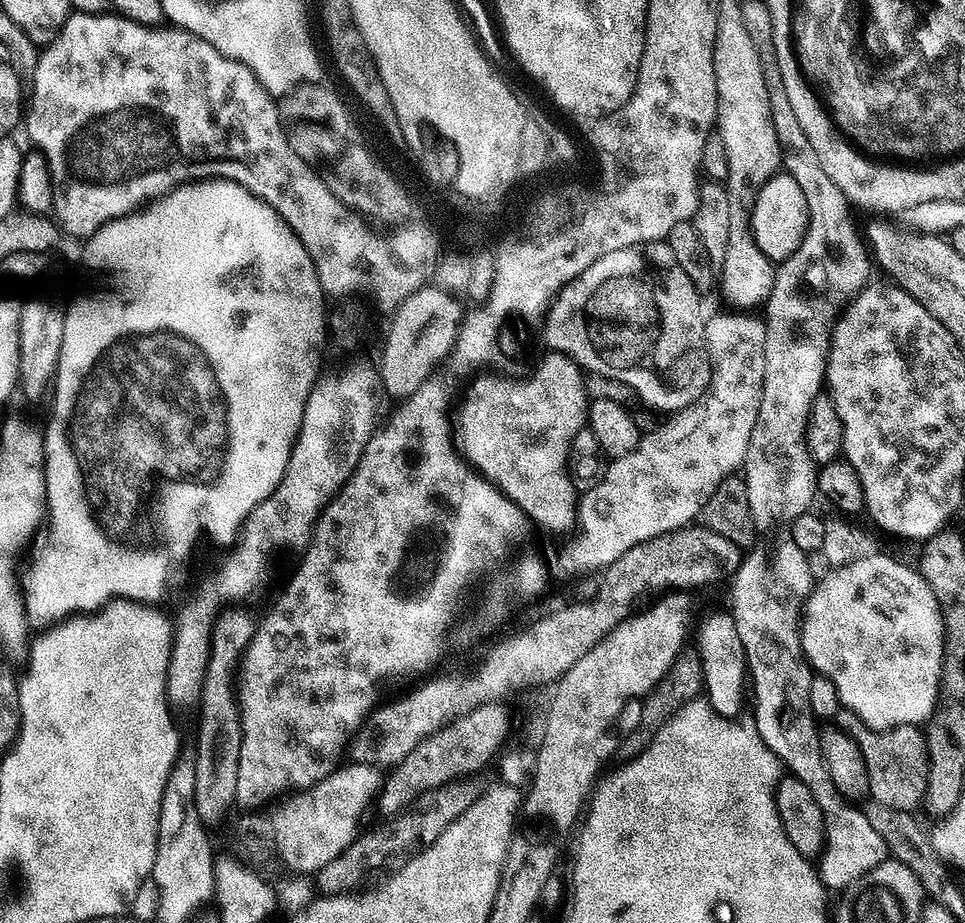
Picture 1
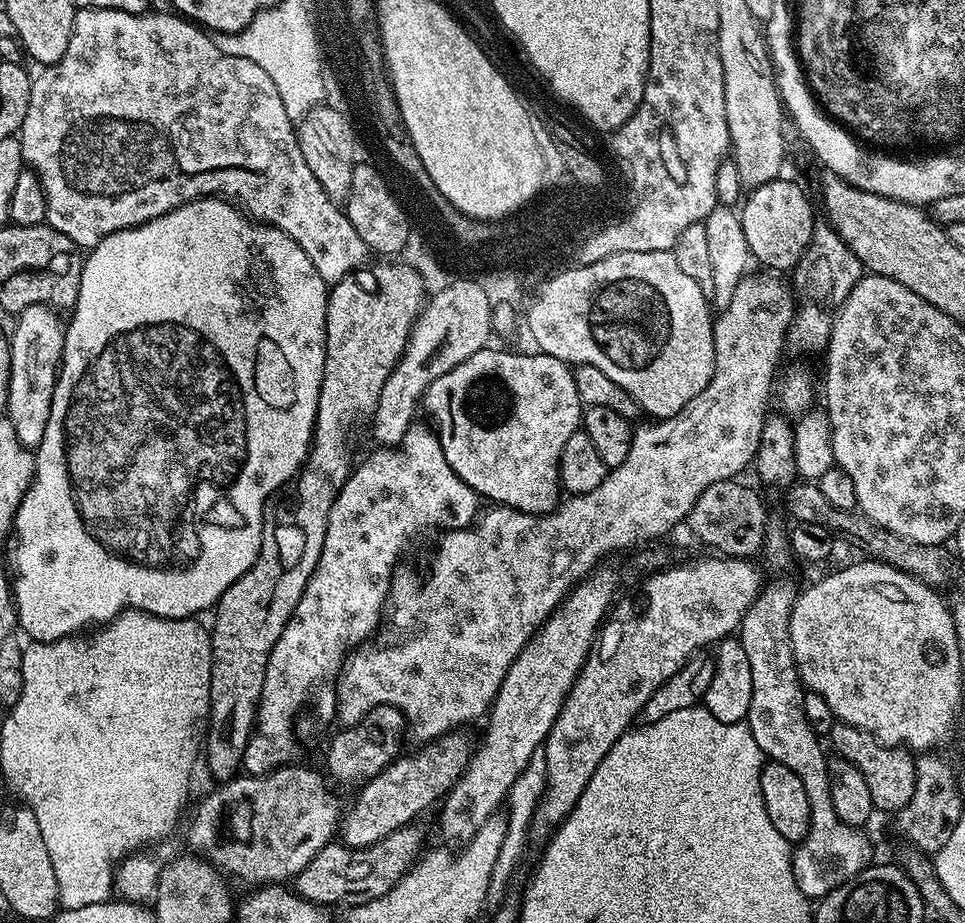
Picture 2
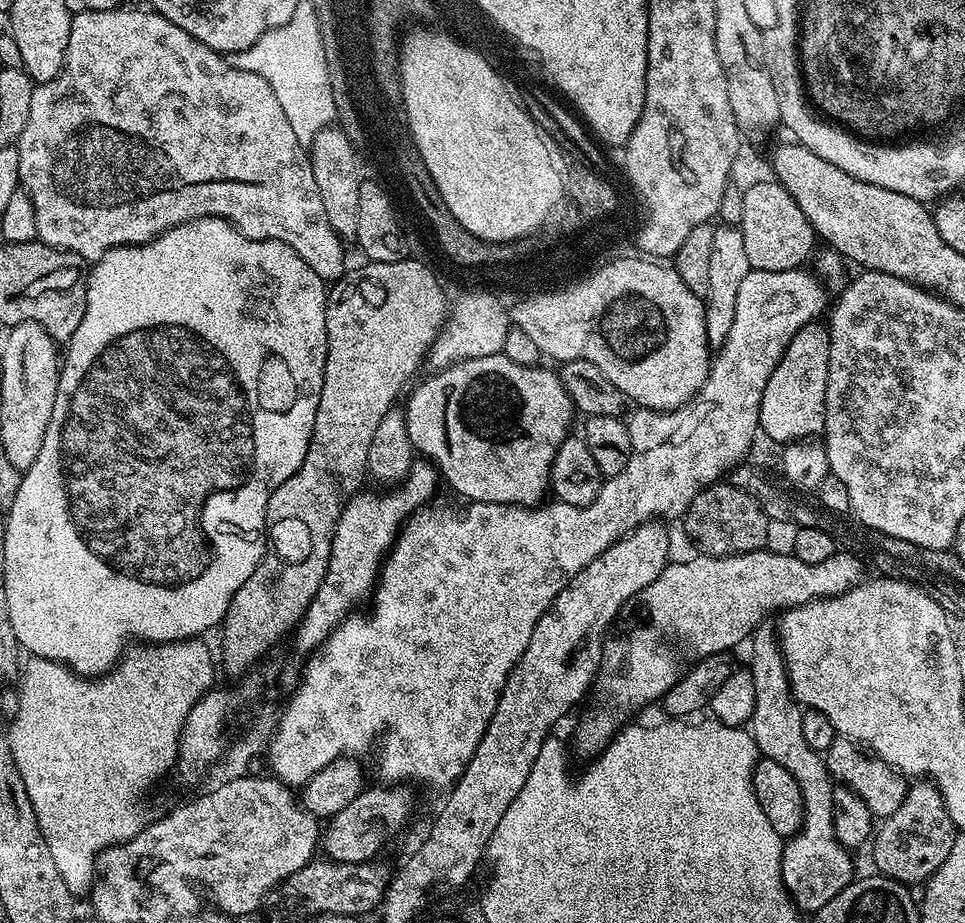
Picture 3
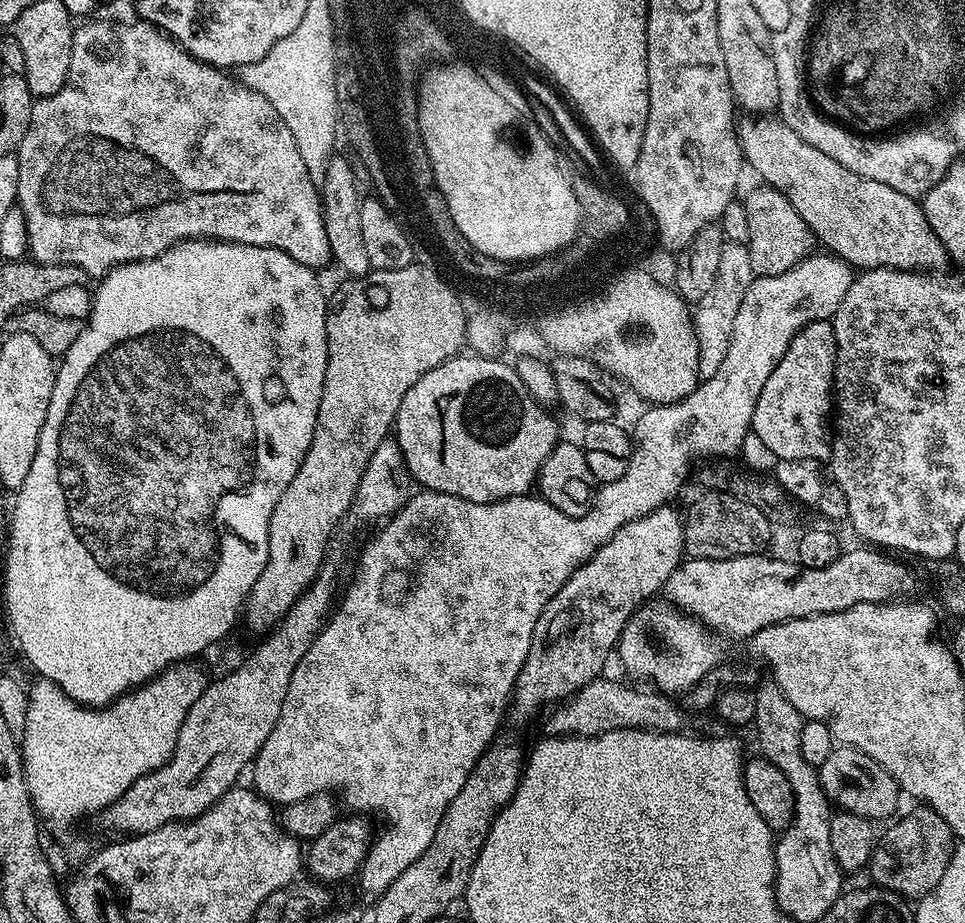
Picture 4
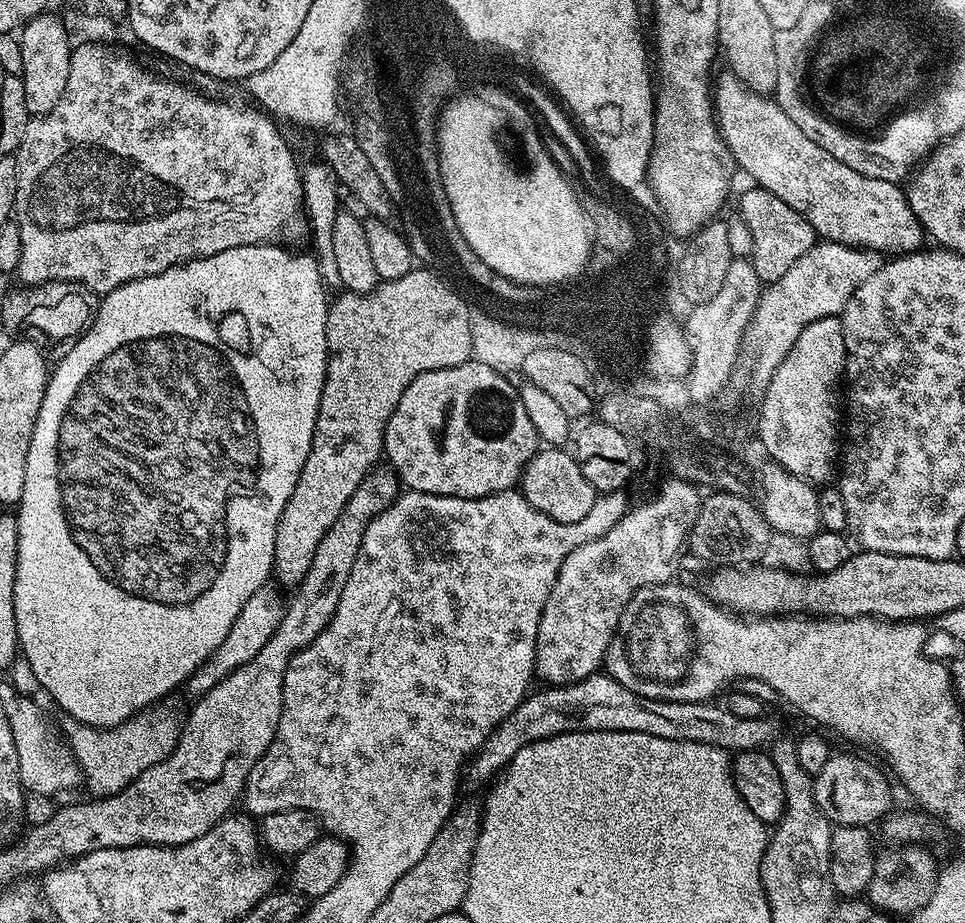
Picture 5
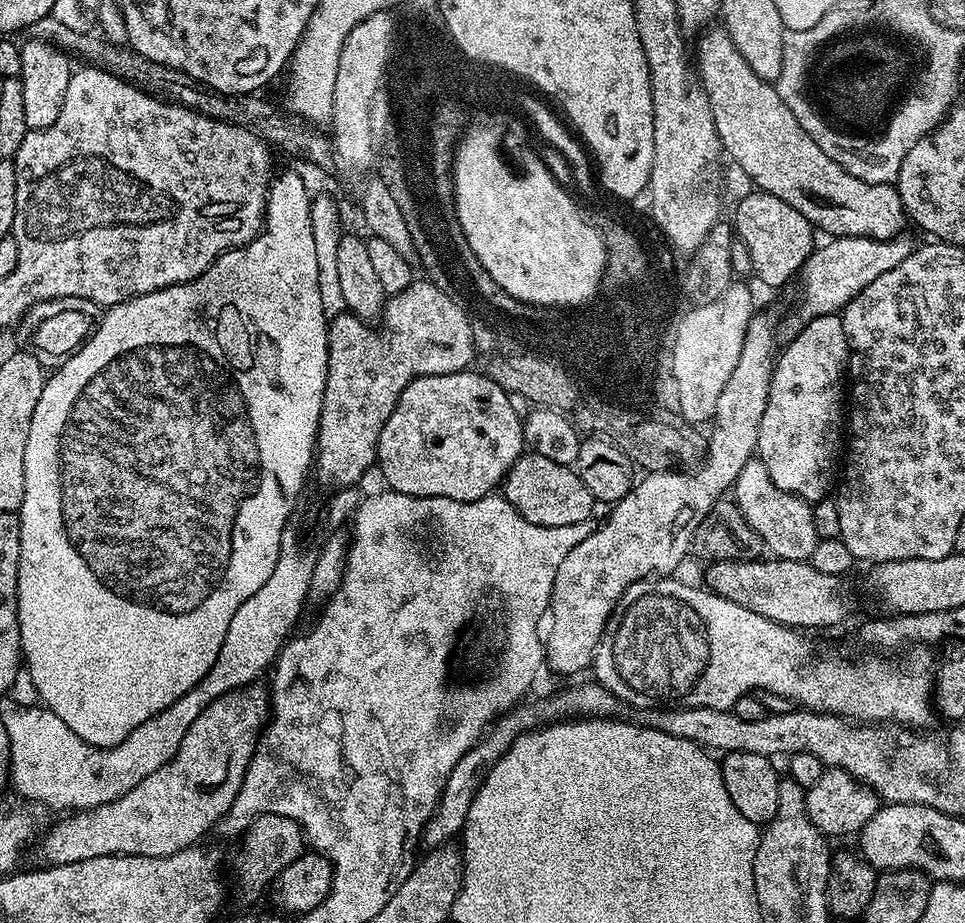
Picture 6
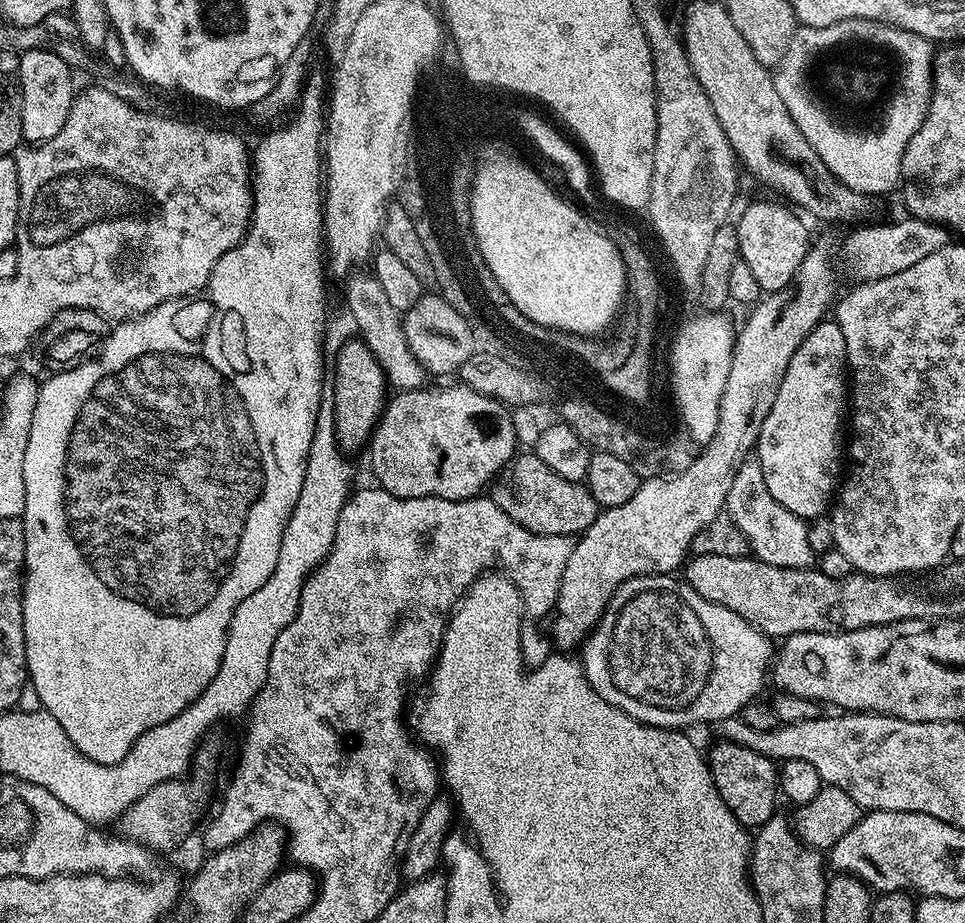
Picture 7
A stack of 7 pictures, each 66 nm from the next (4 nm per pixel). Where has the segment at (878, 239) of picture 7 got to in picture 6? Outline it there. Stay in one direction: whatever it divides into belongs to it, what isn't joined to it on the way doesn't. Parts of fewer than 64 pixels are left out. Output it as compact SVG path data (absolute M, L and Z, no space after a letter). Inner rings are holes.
M901 234L890 238L889 240L875 240L869 236L837 236L827 241L829 244L813 247L812 253L808 256L808 261L804 263L803 268L798 273L800 280L800 301L796 304L796 312L788 316L788 321L783 321L782 328L788 331L789 337L797 336L800 329L808 324L814 318L819 316L830 316L839 313L854 297L866 290L874 278L882 278L889 270L894 270L894 266L900 265L905 258L910 258L914 241L908 237L908 234Z

